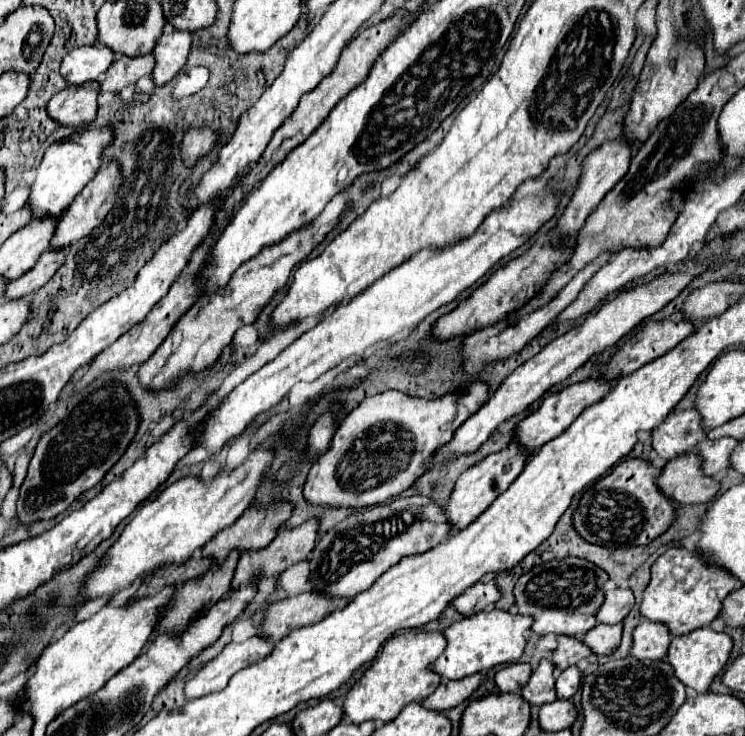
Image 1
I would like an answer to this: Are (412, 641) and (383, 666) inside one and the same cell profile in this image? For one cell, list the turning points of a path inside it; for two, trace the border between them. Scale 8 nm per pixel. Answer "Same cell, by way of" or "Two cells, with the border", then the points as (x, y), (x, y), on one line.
Same cell, by way of (399, 655)

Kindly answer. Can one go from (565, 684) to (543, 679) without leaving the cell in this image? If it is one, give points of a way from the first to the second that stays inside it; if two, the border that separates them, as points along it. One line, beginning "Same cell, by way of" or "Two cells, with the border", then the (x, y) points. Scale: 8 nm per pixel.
Two cells, with the border (556, 699), (556, 693), (554, 693), (554, 683), (556, 680), (555, 674), (557, 674), (557, 672)

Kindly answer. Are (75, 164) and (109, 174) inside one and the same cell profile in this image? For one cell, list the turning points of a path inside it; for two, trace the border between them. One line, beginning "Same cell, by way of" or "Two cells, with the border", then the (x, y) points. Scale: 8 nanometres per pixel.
Two cells, with the border (60, 217), (71, 205), (71, 202), (83, 191), (83, 188), (95, 178), (103, 164)

